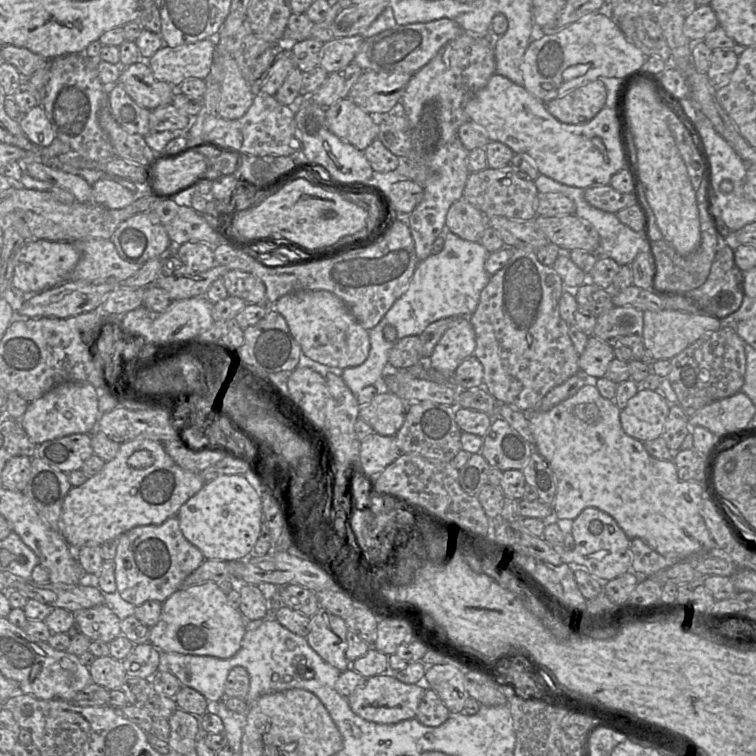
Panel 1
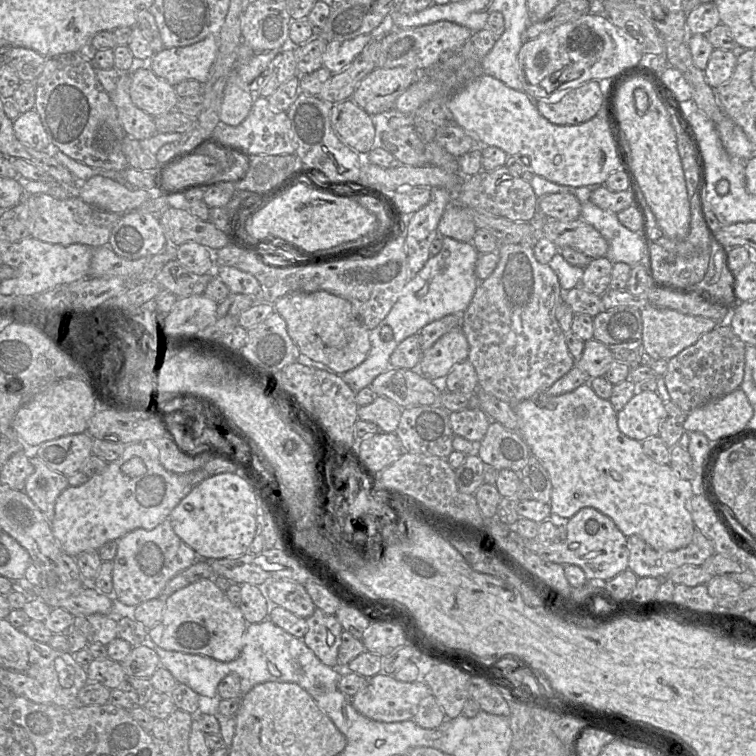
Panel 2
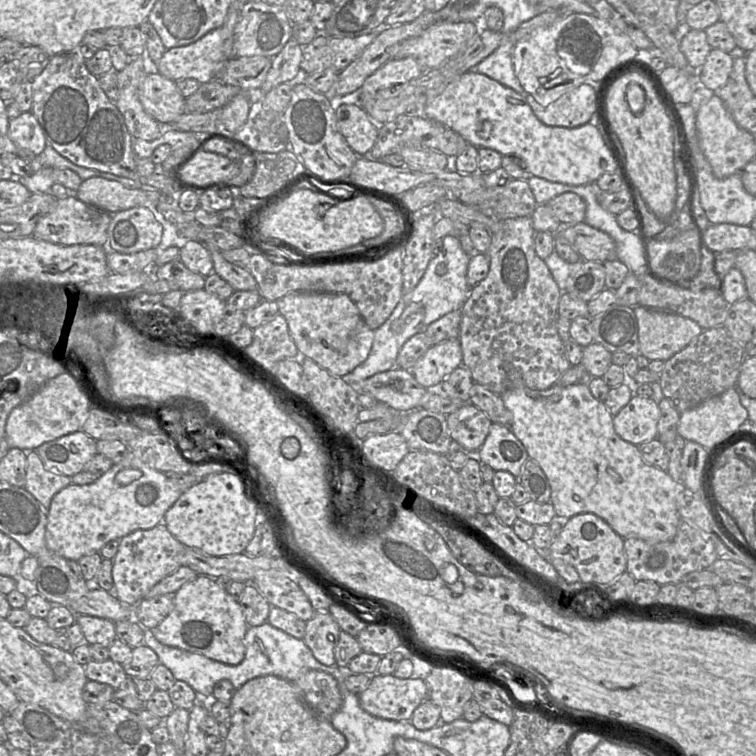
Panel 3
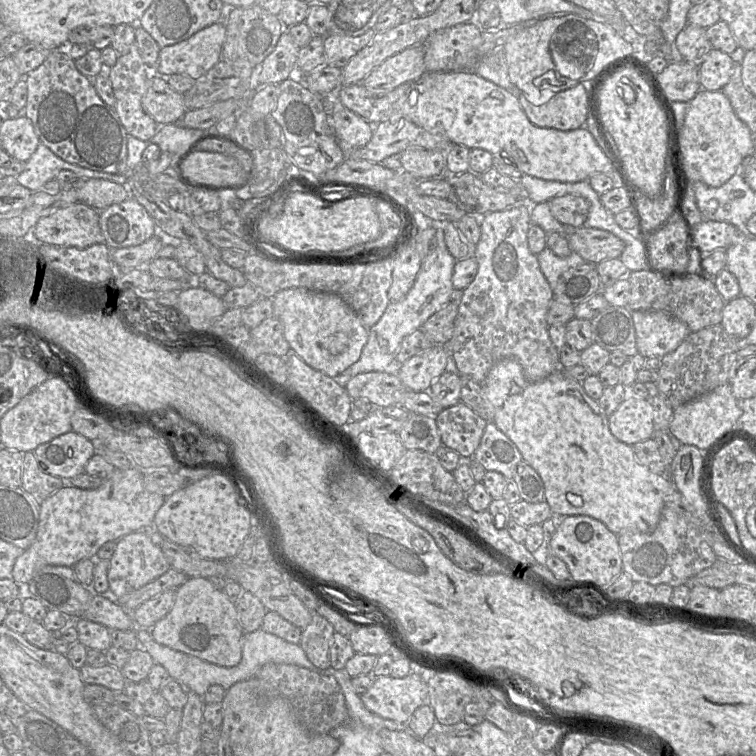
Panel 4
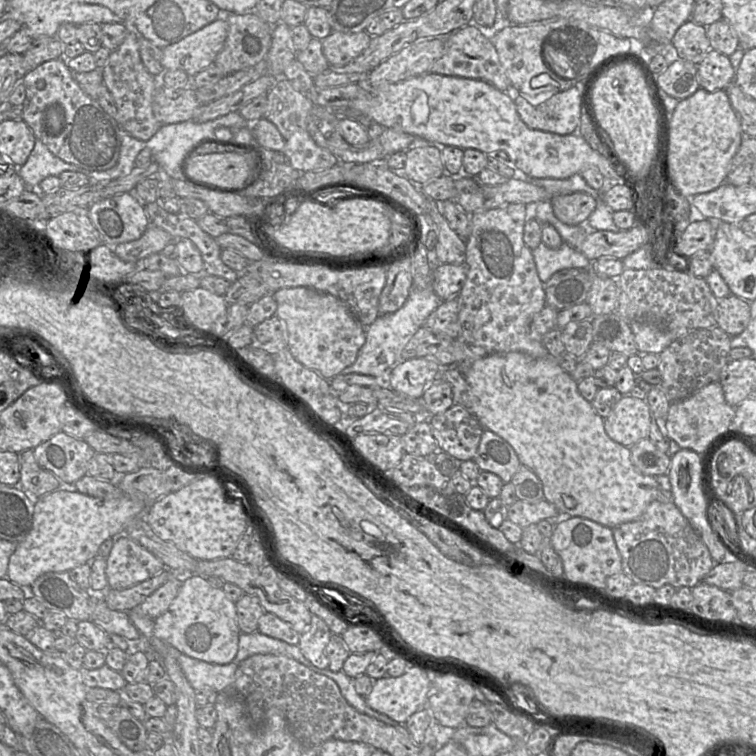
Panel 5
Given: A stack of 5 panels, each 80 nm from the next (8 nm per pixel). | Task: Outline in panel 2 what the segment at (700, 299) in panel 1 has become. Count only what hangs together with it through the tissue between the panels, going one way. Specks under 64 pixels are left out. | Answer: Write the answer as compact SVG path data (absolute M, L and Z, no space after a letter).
M712 234L710 260L704 278L689 287L689 291L709 300L732 308L737 303L734 292L735 273L727 265L727 249L716 241Z

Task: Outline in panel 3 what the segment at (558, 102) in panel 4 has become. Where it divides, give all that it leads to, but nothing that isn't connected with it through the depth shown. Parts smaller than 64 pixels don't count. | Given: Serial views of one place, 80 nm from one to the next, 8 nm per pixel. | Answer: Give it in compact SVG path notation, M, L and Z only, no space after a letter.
M583 83L561 93L547 106L539 104L535 98L525 93L523 97L536 117L548 126L574 128L594 121L598 103L598 88Z

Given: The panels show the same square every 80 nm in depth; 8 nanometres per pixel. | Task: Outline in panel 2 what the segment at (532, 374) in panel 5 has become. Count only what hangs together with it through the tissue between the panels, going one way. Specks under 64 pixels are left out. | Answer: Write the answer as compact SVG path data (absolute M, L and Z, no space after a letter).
M589 383L583 384L571 392L558 396L548 396L545 393L540 394L539 396L518 403L514 406L514 410L518 418L517 432L526 442L531 455L539 459L540 463L549 474L552 484L550 500L552 513L570 519L583 508L594 508L611 518L626 537L639 536L649 546L658 551L678 550L686 547L691 542L695 530L695 525L689 512L689 500L694 496L691 481L679 478L671 469L670 465L654 462L644 453L641 442L625 436L618 428L617 412L614 410L610 401L600 398Z

